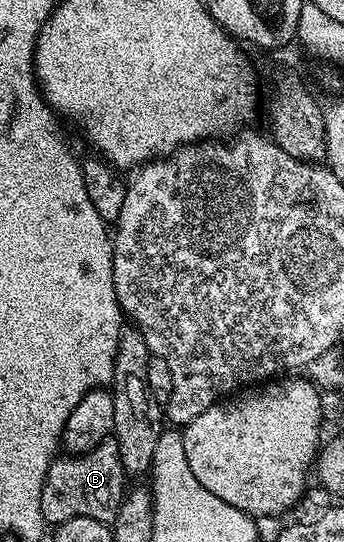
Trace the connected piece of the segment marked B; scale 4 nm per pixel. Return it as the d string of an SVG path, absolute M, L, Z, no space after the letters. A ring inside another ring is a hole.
M114 438L104 440L97 449L84 455L56 458L41 484L39 512L43 514L44 524L58 525L73 521L73 517L93 517L93 521L114 523L119 506L123 504L123 482L123 466Z

